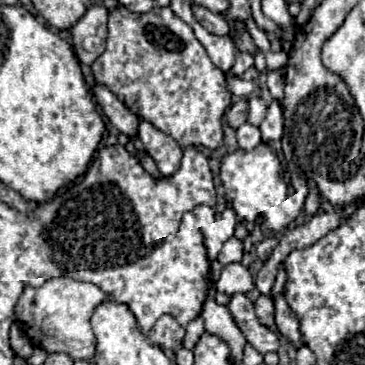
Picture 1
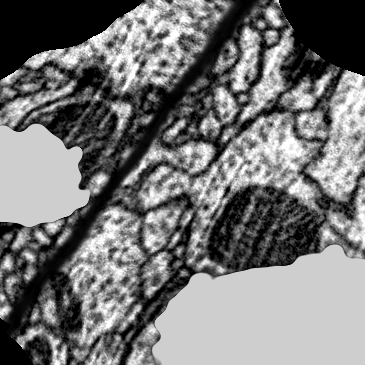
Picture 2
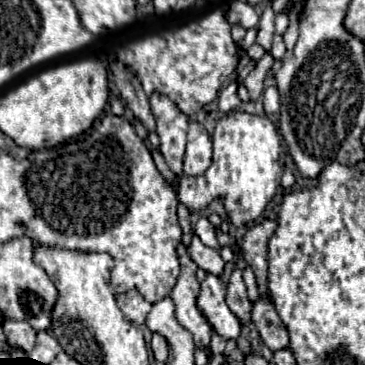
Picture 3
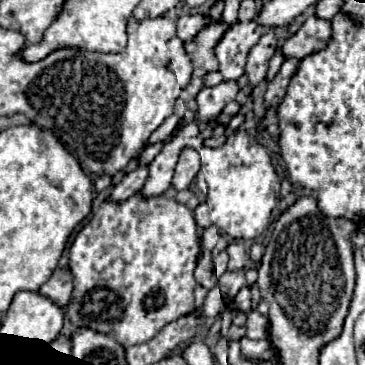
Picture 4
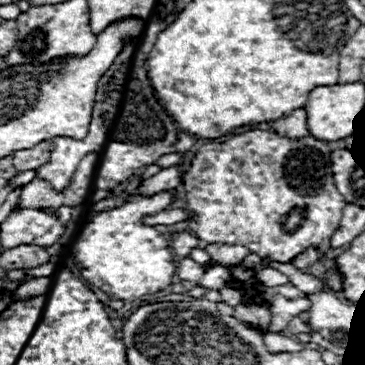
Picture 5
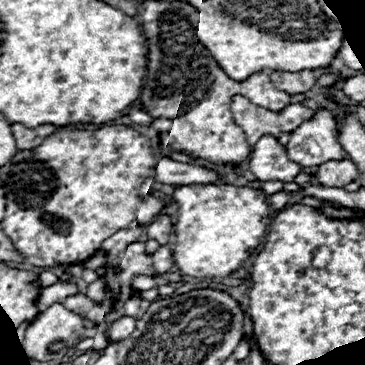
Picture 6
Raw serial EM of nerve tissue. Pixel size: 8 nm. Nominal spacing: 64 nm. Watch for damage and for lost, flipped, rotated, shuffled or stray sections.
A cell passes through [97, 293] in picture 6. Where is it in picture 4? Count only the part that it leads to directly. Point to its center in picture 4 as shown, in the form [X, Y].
[250, 349]

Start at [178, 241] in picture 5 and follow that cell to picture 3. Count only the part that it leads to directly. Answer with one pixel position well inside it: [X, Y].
[228, 101]

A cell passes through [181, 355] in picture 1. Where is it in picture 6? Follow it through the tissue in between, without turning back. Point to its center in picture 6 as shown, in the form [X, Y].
[357, 89]

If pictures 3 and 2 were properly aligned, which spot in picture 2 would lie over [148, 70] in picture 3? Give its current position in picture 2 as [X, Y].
[135, 260]

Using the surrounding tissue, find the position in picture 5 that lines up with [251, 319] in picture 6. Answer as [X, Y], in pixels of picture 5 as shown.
[120, 352]

